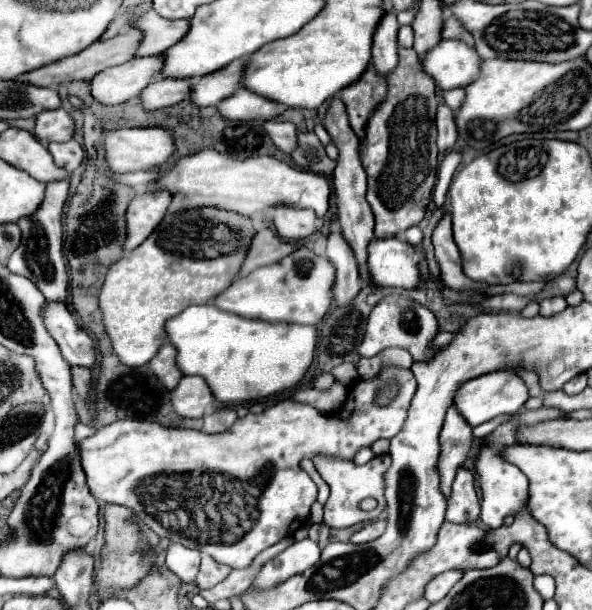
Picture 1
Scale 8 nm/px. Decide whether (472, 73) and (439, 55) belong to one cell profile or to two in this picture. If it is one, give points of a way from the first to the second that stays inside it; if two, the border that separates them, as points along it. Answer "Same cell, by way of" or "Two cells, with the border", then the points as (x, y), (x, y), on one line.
Same cell, by way of (455, 68)

